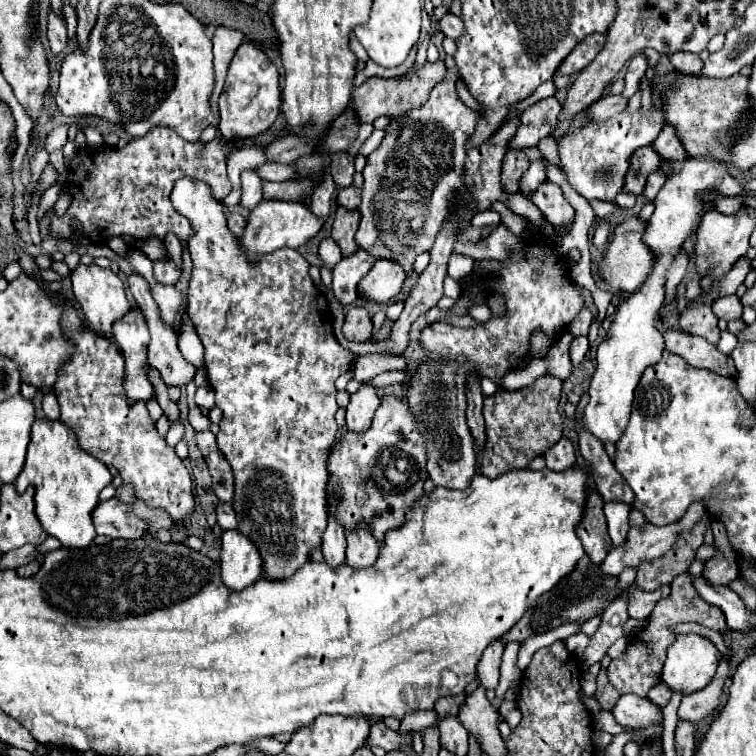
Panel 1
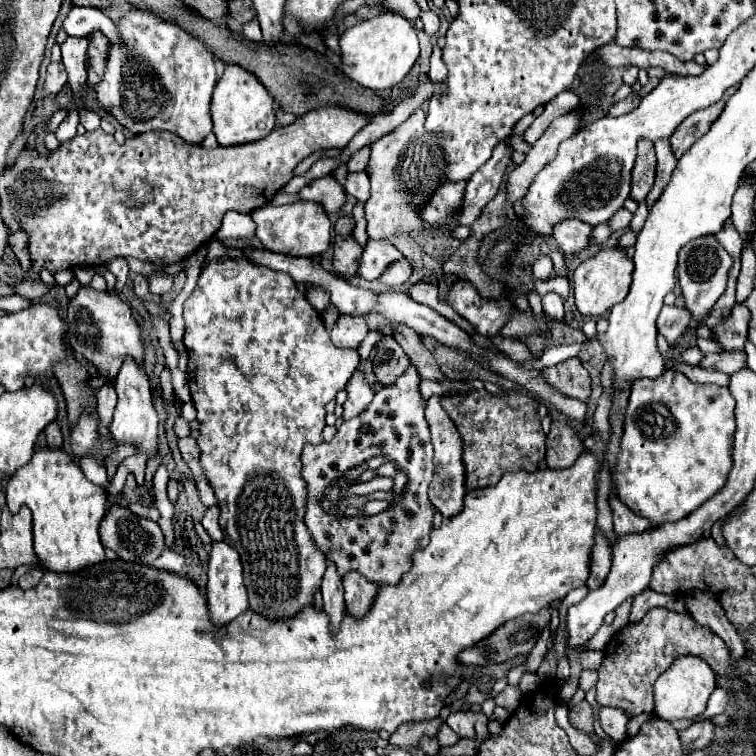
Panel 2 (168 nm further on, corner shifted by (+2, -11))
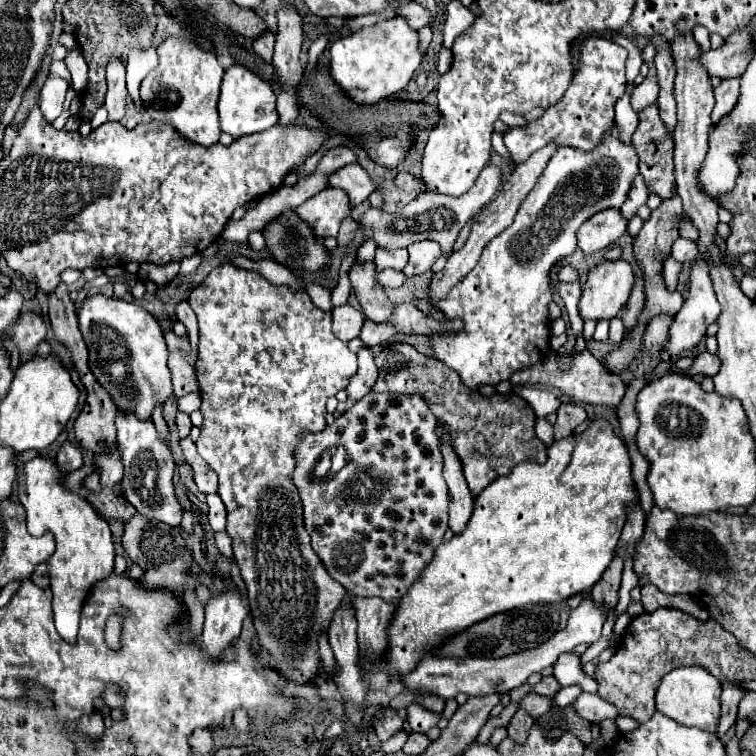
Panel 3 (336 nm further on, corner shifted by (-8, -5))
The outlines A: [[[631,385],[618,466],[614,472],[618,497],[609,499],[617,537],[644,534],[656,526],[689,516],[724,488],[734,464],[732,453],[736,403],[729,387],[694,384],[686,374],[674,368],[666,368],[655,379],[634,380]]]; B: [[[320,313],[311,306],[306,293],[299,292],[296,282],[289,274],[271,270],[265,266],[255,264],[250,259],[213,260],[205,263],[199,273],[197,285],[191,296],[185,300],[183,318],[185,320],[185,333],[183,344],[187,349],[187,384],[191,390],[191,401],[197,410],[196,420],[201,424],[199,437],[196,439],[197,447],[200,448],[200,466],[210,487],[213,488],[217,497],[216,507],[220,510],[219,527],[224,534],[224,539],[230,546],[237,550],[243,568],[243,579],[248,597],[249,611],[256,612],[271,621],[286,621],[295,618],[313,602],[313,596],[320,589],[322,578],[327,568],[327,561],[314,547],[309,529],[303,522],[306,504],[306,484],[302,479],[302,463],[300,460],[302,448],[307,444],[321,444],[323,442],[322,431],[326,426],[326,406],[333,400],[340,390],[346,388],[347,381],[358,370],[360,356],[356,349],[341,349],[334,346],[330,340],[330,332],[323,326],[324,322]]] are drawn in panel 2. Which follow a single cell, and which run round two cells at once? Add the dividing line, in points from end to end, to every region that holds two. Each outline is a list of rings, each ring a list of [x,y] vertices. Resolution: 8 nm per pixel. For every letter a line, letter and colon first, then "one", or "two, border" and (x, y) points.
A: two, border (617, 497), (637, 515), (645, 517), (653, 527)
B: one

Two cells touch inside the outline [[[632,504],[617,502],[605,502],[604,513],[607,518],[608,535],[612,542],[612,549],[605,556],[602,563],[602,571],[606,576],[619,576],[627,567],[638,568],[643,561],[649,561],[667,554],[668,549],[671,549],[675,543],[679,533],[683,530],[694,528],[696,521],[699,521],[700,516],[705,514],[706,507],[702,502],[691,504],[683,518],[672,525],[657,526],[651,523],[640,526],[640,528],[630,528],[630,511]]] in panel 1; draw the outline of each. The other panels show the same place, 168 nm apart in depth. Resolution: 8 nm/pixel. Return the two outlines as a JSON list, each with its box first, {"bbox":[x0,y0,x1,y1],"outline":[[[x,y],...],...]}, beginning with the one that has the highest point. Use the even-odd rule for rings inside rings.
[{"bbox":[604,501,632,548],"outline":[[[622,501],[605,502],[604,513],[607,518],[608,535],[612,542],[612,548],[622,546],[627,541],[631,508],[632,504]]]},{"bbox":[602,502,706,576],"outline":[[[695,502],[691,504],[683,518],[672,525],[657,526],[651,523],[640,526],[640,528],[629,528],[629,534],[627,534],[627,541],[622,546],[615,547],[609,550],[609,554],[605,556],[602,563],[602,571],[606,576],[619,576],[621,572],[627,567],[638,568],[639,564],[643,561],[649,561],[661,557],[661,555],[667,554],[668,549],[671,549],[673,543],[675,543],[679,533],[683,530],[694,528],[696,521],[699,521],[700,516],[705,514],[706,507],[702,502]]]}]

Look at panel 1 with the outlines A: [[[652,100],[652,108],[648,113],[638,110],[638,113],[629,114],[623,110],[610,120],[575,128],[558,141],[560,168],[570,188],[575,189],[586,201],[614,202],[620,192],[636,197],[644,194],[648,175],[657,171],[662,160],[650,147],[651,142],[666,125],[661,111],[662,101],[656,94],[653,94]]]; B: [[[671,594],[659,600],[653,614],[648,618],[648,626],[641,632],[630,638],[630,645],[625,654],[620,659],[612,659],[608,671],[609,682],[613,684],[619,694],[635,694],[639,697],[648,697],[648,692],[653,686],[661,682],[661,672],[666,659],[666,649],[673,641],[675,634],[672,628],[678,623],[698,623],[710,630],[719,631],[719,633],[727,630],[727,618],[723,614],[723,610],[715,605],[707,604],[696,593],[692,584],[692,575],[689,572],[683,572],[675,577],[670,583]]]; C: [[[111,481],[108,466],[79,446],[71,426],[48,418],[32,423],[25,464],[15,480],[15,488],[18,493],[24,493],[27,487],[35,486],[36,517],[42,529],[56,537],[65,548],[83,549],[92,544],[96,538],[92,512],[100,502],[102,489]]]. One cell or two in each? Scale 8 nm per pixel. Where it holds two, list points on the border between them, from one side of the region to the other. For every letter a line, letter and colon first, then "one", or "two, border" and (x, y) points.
A: two, border (649, 146), (640, 146), (629, 157), (629, 163), (621, 187), (622, 191)
B: one
C: one

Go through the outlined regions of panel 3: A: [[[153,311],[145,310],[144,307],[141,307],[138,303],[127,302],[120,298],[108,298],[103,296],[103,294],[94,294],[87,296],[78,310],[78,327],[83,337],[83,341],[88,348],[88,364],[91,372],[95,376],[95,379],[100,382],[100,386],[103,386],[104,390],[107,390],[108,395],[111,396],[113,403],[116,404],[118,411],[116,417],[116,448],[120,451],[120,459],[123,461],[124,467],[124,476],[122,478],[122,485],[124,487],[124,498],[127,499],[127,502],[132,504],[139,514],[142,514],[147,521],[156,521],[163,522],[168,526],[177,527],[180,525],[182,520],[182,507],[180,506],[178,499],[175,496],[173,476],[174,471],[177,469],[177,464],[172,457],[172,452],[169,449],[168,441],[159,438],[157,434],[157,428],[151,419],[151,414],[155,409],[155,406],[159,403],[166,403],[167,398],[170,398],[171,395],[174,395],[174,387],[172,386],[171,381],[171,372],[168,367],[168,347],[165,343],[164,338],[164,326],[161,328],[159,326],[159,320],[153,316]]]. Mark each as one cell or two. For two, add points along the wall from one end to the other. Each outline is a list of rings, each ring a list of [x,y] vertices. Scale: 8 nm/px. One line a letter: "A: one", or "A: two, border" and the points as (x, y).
A: two, border (118, 410), (134, 413), (144, 419), (150, 418)

